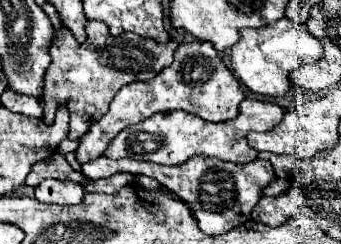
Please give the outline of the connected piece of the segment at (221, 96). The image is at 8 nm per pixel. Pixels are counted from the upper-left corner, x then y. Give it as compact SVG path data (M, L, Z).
M205 41L181 43L175 51L173 63L169 67L165 67L155 79L151 79L147 83L131 83L115 95L109 111L101 117L101 121L93 123L89 127L89 131L85 133L85 137L81 137L79 147L75 151L77 161L87 163L89 159L97 159L99 155L103 155L109 141L119 131L155 115L155 113L183 109L205 121L219 123L219 121L235 119L239 115L237 111L239 111L241 101L243 101L243 91L241 91L239 81L225 67L225 63L217 55L217 51L211 47L211 43L205 43Z

